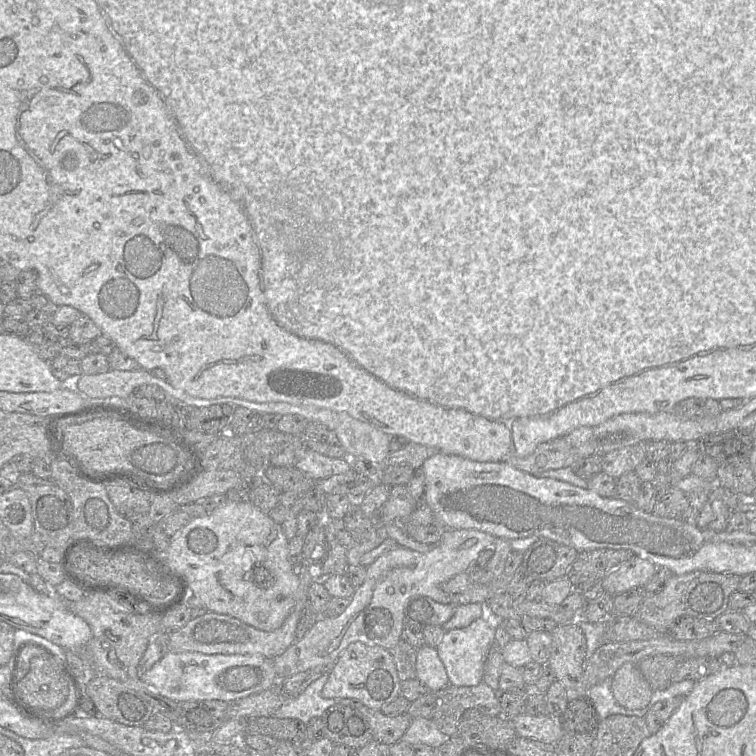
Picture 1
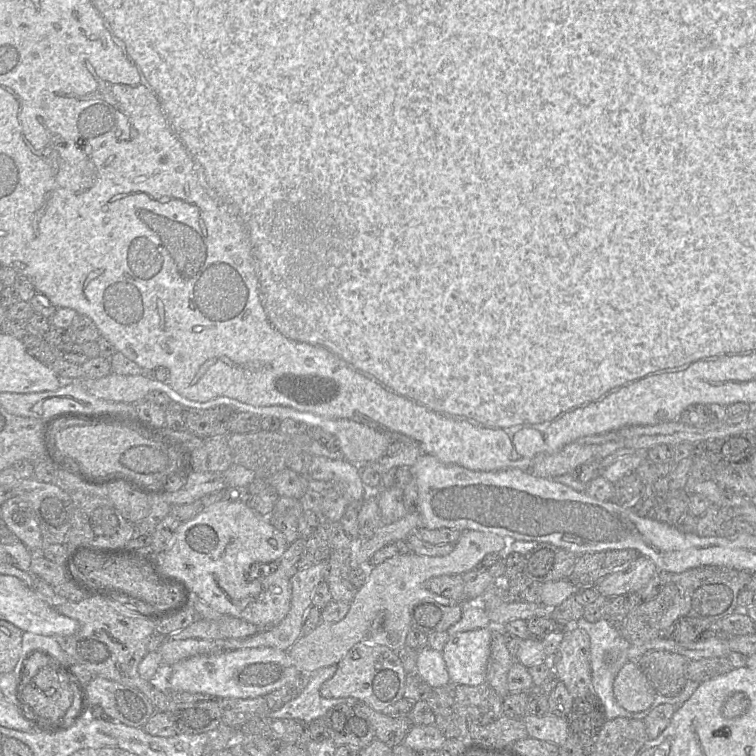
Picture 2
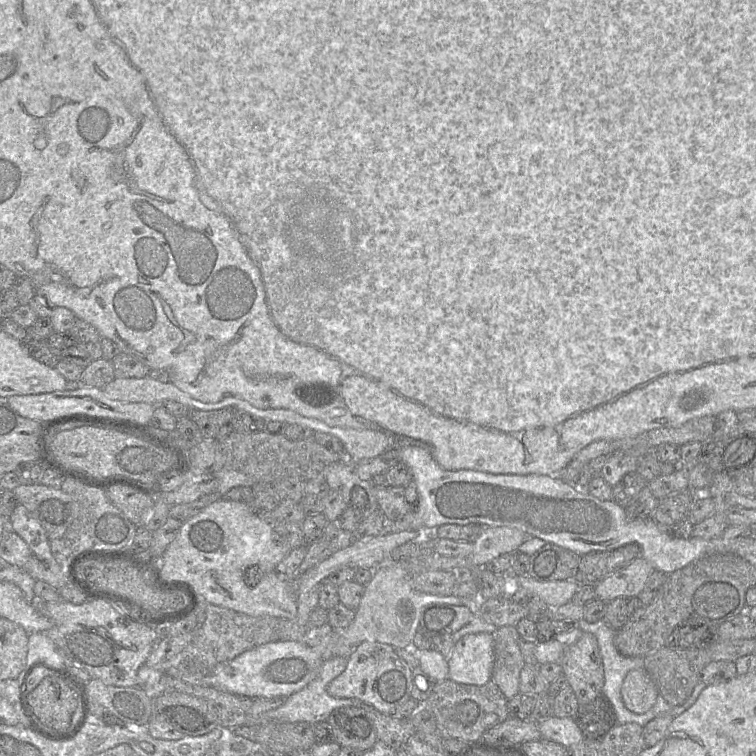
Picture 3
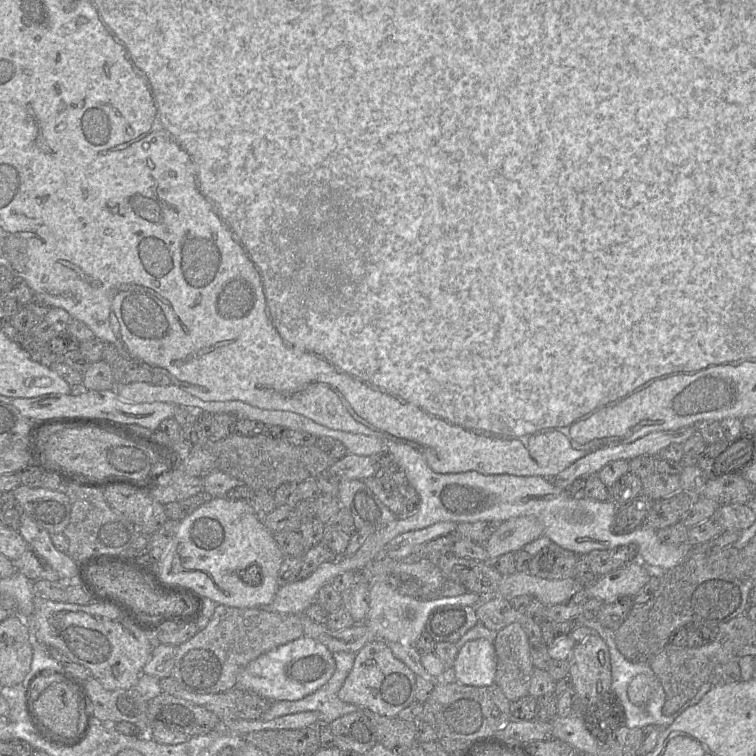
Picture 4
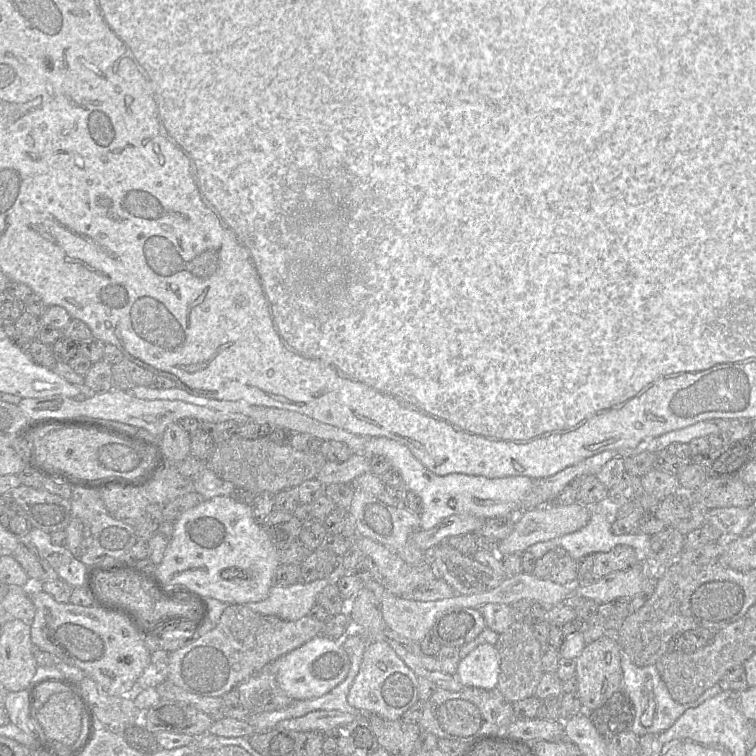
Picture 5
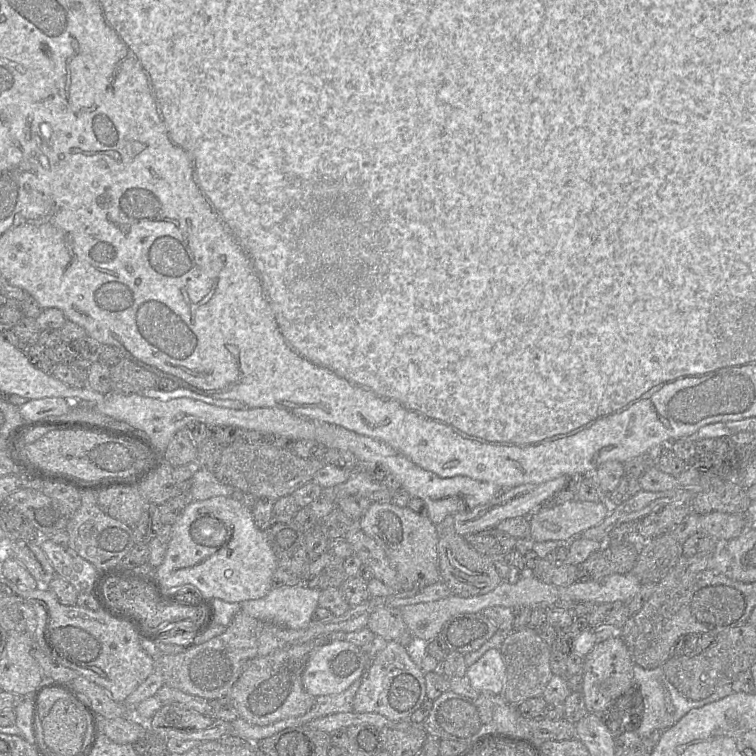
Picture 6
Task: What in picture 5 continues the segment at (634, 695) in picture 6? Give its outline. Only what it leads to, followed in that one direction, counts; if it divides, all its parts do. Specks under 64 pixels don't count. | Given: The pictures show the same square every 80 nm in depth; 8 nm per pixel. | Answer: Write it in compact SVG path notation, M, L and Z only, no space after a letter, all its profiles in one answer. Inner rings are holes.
M622 691L615 692L601 706L584 712L606 741L620 732L631 730L635 716L629 697Z

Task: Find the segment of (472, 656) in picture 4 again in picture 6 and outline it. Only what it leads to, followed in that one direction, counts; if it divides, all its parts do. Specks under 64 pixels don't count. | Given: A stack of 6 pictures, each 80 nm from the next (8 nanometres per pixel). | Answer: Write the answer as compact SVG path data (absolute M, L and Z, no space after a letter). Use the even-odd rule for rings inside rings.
M489 649L474 664L467 667L465 678L478 692L501 694L506 670L498 649Z

